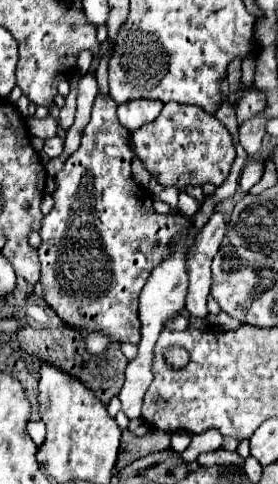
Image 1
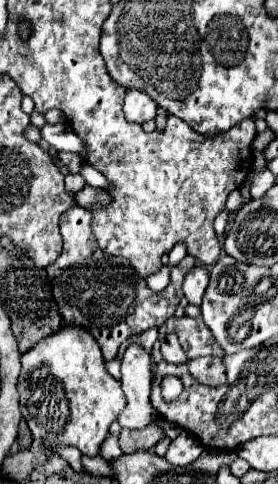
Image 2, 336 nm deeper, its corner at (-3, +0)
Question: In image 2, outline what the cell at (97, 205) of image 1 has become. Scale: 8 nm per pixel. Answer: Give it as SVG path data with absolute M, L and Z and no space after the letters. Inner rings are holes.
M66 210L60 216L60 232L64 238L62 256L46 268L52 284L52 296L58 302L58 312L66 326L80 326L90 332L102 348L104 360L114 360L122 342L152 326L162 326L178 306L182 294L182 280L188 268L176 266L170 272L170 284L162 292L148 288L142 276L132 266L118 264L116 258L106 256L92 232L90 210Z

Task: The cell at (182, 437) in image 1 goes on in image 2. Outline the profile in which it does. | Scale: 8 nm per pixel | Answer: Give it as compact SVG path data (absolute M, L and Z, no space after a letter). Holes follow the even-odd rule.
M182 430L178 434L178 438L172 440L172 444L170 444L170 448L168 448L164 458L172 466L188 466L202 454L202 450L204 450L204 446L200 444L200 440L194 434Z

